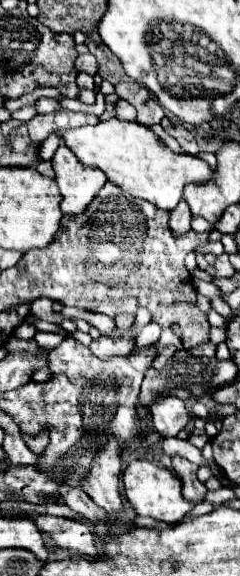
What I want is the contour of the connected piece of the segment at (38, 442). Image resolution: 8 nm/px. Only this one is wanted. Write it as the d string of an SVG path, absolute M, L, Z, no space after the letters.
M44 433L44 435L40 435L40 437L34 437L34 439L30 439L30 437L24 437L24 441L26 441L26 445L30 447L30 451L32 451L32 453L42 453L42 451L44 451L44 447L48 445L48 435Z

